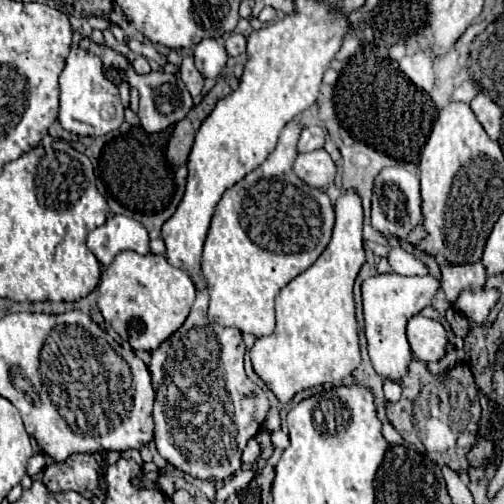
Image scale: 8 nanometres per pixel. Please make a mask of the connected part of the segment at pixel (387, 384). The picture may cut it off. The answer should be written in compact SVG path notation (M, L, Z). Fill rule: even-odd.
M391 380L383 382L383 390L385 390L387 402L391 402L391 404L395 404L401 398L401 386L395 384L395 382L391 382Z

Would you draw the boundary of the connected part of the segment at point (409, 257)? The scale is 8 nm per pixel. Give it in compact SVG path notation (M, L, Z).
M391 248L389 264L397 274L403 274L403 276L427 276L429 274L427 266L421 260L417 260L413 254L405 252L403 248Z

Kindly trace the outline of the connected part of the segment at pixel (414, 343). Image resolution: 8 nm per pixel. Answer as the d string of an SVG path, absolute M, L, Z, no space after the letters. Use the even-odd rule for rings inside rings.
M415 314L407 324L407 338L415 360L437 362L445 356L447 348L445 328L431 318Z

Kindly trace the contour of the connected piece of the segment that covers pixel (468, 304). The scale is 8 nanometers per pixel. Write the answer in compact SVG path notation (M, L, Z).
M483 286L479 290L463 290L459 298L451 304L451 308L463 314L469 322L481 324L487 320L489 312L499 302L499 296L501 296L501 290L491 286Z

